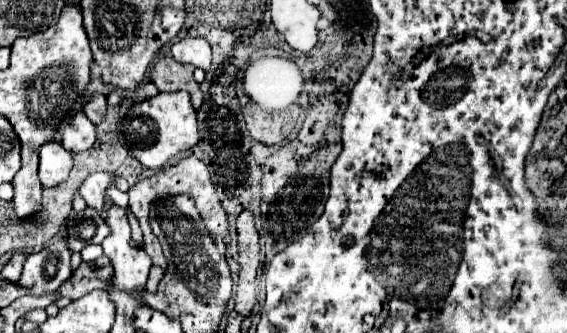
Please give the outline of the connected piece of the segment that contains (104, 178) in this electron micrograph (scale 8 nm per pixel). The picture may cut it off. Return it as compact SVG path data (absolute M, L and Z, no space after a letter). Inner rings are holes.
M106 172L90 174L80 186L80 194L86 200L86 204L96 208L96 210L102 210L104 208L104 190L112 184L112 180L114 178Z

